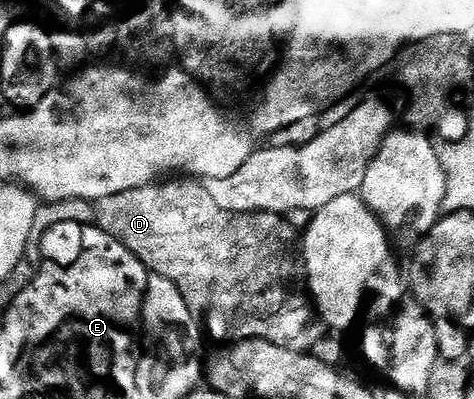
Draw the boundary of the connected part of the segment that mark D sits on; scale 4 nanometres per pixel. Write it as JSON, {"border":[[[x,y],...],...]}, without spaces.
{"border":[[[162,180],[153,186],[132,188],[128,192],[120,192],[116,196],[102,198],[100,201],[93,203],[92,210],[94,210],[93,225],[100,227],[104,232],[108,232],[108,236],[120,240],[120,244],[124,244],[124,248],[128,248],[146,265],[150,274],[164,276],[164,280],[172,280],[172,284],[176,284],[176,288],[180,288],[180,296],[184,296],[184,304],[188,304],[188,312],[192,312],[192,316],[198,319],[209,337],[211,334],[216,341],[222,342],[218,344],[264,340],[301,354],[312,352],[314,357],[319,358],[321,362],[327,362],[332,367],[339,365],[338,361],[342,358],[342,346],[338,342],[329,342],[328,339],[322,338],[324,327],[316,317],[316,311],[307,291],[303,289],[299,282],[299,279],[303,277],[304,270],[300,265],[299,251],[296,249],[296,231],[286,222],[283,215],[269,214],[268,212],[256,212],[255,214],[224,212],[224,208],[220,208],[220,204],[216,204],[216,200],[212,200],[212,196],[208,196],[205,185],[198,180]]]}

